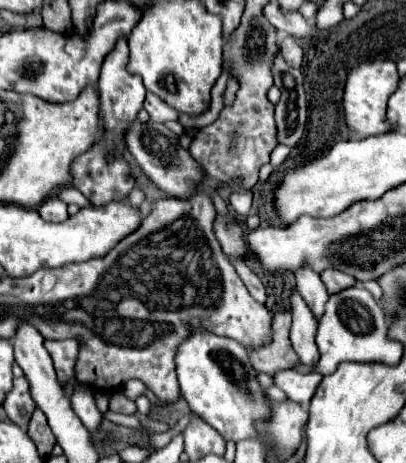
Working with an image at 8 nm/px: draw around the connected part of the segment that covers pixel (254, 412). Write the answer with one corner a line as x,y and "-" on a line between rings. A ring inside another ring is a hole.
199,330
179,346
175,362
181,394
189,402
191,412
213,426
225,442
255,438
255,424
271,418
271,402
257,382
257,372
251,366
249,354
233,340

